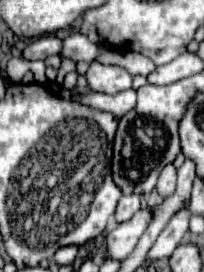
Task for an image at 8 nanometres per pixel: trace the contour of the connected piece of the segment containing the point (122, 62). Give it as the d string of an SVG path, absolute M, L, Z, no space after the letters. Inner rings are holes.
M103 51L97 61L101 63L111 63L111 65L119 65L127 71L131 71L131 75L149 75L155 71L155 65L151 63L151 59L147 59L141 53L117 53L117 51Z

